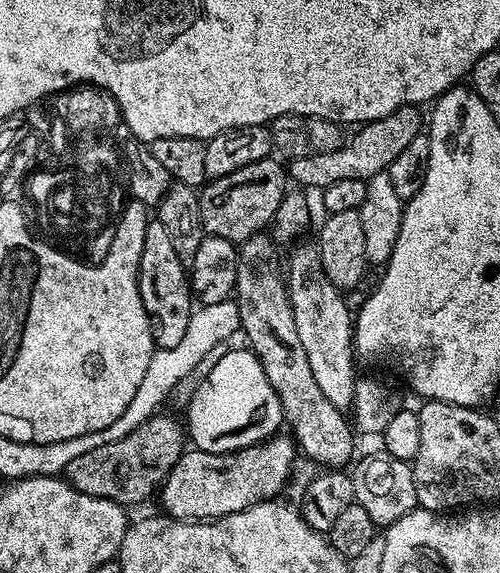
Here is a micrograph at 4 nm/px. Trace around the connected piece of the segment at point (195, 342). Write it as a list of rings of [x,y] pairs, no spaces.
[[[226,309],[226,313],[218,313],[218,317],[214,317],[214,313],[198,313],[191,312],[188,319],[188,331],[184,331],[184,339],[180,339],[180,343],[176,343],[176,347],[171,349],[162,349],[162,357],[158,357],[158,361],[154,361],[154,369],[150,369],[150,377],[146,377],[146,385],[141,385],[142,393],[137,393],[138,397],[132,395],[134,405],[128,403],[127,409],[130,413],[124,411],[126,417],[120,415],[118,422],[118,429],[111,429],[110,433],[103,433],[102,437],[92,437],[90,434],[84,435],[86,441],[74,440],[74,445],[69,445],[67,441],[57,441],[50,446],[53,447],[54,453],[71,453],[74,457],[84,455],[88,451],[92,451],[102,444],[112,443],[114,440],[120,440],[122,437],[128,435],[134,428],[140,427],[145,420],[153,417],[163,407],[162,400],[189,375],[194,373],[198,368],[198,364],[204,355],[211,351],[217,345],[223,344],[226,341],[225,337],[229,333],[238,333],[240,329],[239,322],[240,309]]]

